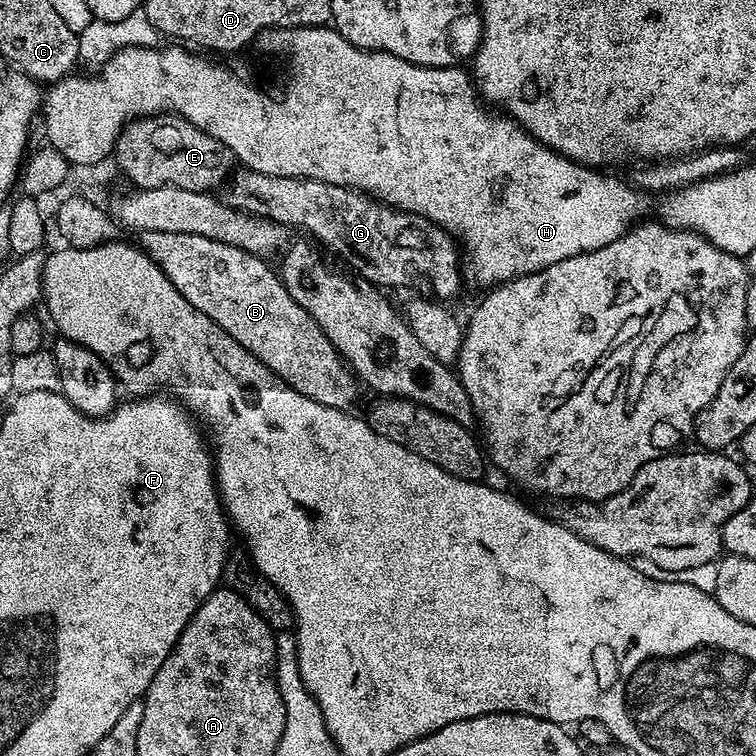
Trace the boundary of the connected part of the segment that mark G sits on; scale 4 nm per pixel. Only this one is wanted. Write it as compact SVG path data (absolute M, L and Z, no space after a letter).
M240 170L231 177L227 188L226 202L229 206L237 208L240 212L249 212L251 216L272 220L289 230L301 228L302 231L309 232L314 239L321 240L334 255L341 256L353 268L351 271L359 279L367 280L369 285L379 286L384 290L400 288L403 284L410 283L412 276L417 276L428 283L429 290L433 292L431 295L437 301L448 302L451 296L456 296L460 292L462 256L458 251L457 241L453 240L450 233L418 214L391 208L388 204L375 200L373 196L358 191L357 188L327 184L318 178L271 176Z

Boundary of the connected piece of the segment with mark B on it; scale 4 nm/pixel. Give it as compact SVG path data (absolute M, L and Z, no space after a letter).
M142 232L138 236L138 244L163 270L166 278L174 282L174 290L178 290L178 294L182 294L182 298L186 298L186 302L190 302L194 310L202 310L206 318L222 326L222 330L226 330L226 334L230 334L230 338L234 338L238 346L258 357L269 370L278 374L278 378L282 378L282 382L298 390L298 394L306 394L306 398L322 402L322 406L334 406L345 410L353 407L358 381L352 369L336 351L330 338L326 338L318 322L314 322L314 318L310 318L310 314L306 314L306 310L302 310L302 306L298 306L298 302L290 298L279 271L273 265L271 268L268 265L271 263L265 257L255 256L238 246L230 246L226 242L218 242L202 234Z

